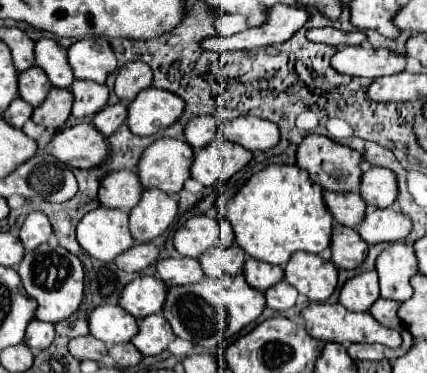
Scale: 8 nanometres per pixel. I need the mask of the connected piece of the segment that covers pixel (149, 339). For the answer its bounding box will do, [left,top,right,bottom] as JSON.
[131,313,175,355]

